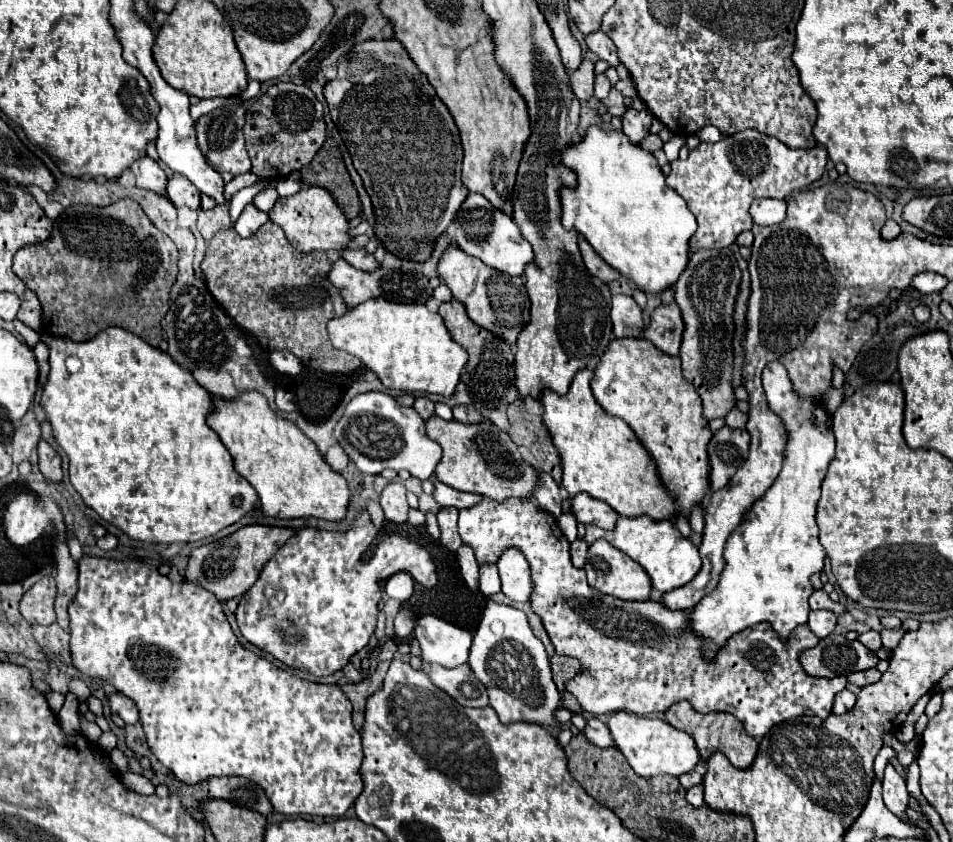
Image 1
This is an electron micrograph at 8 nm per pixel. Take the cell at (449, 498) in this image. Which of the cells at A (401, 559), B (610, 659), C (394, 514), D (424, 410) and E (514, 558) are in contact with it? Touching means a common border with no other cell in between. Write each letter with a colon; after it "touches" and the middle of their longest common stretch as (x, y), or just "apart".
A: apart
B: touches (473, 505)
C: apart
D: apart
E: apart

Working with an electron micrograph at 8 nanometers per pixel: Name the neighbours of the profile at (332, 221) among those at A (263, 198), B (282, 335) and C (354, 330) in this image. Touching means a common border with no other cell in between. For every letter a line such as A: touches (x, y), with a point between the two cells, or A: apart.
A: touches (273, 206)
B: touches (292, 244)
C: apart

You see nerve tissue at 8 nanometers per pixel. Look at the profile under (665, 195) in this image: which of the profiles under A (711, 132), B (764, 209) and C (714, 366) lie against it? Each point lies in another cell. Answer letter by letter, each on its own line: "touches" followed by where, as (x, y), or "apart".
A: apart
B: apart
C: touches (684, 270)

